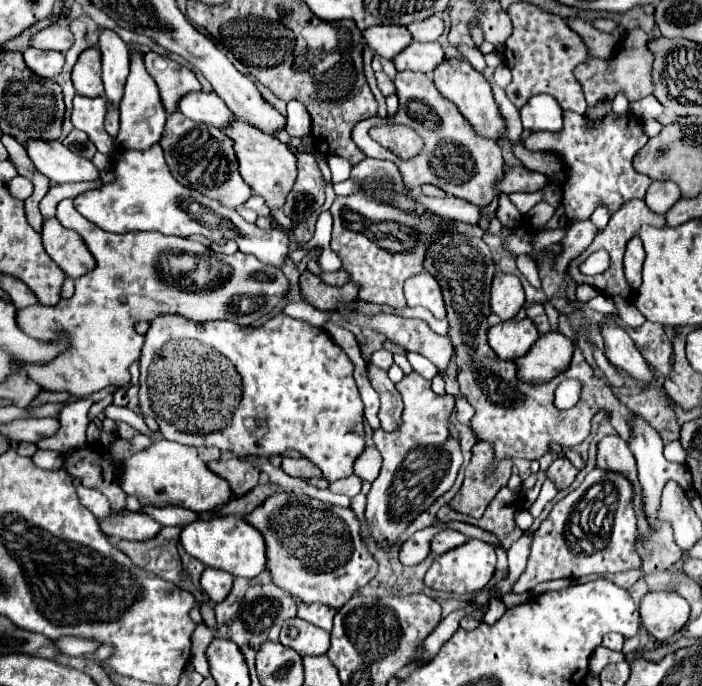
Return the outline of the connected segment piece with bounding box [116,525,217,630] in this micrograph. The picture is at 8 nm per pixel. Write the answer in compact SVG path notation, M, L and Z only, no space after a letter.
M174 525L174 527L162 527L162 531L160 531L154 539L148 539L148 541L118 541L116 547L118 547L124 555L128 555L128 557L134 561L136 567L140 567L140 569L144 569L144 571L148 571L148 573L154 573L154 575L158 575L160 579L166 579L166 581L182 587L183 590L191 592L200 603L200 613L203 621L206 622L206 625L211 629L217 630L214 610L210 603L205 601L203 592L197 589L192 583L180 579L180 573L184 571L182 561L180 561L180 555L176 553L176 545L178 545L178 535L180 535L180 531L182 531L182 527L178 527L178 525Z

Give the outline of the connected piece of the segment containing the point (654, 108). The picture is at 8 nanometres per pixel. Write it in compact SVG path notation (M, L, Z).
M648 95L646 99L640 99L636 103L630 103L630 109L634 111L634 115L638 115L638 119L658 119L664 113L664 107L660 107L654 95Z

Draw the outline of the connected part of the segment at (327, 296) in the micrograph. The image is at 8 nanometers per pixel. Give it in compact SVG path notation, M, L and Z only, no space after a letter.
M304 271L300 275L300 293L316 309L334 311L338 303L354 301L358 297L358 285L346 283L344 287L330 287L330 285L324 285L316 275Z

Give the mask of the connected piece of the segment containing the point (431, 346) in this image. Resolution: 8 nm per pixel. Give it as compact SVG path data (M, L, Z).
M348 303L340 305L338 311L340 311L342 317L348 317L354 325L370 327L370 329L374 329L374 331L380 331L380 333L384 333L392 343L404 347L406 351L416 351L416 353L424 355L426 359L430 359L430 361L438 367L438 375L432 379L432 391L438 393L438 395L444 393L444 373L446 373L448 363L450 363L450 359L452 359L452 355L454 355L454 347L452 347L452 343L450 343L450 337L442 337L442 335L434 333L434 331L430 329L430 325L428 325L426 321L422 321L422 319L404 319L404 317L396 317L396 315L360 317L360 315L356 315L356 313L350 311L350 305L348 305Z

